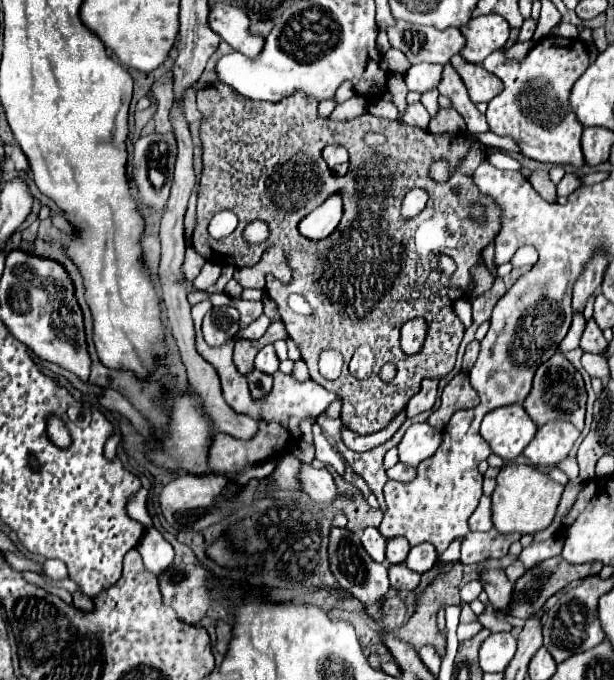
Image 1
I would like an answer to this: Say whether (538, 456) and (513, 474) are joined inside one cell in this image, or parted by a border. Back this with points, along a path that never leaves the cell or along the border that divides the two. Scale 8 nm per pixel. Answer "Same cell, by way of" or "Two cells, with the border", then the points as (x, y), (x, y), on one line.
Two cells, with the border (528, 463), (538, 469), (547, 470)

